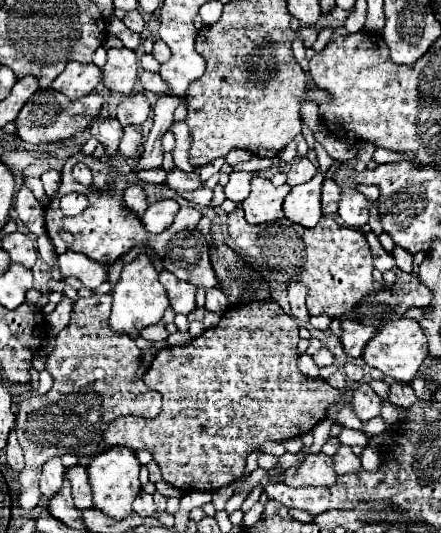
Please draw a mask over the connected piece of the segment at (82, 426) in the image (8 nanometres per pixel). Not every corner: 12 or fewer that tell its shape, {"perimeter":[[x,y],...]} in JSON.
{"perimeter":[[112,295],[80,297],[46,359],[54,385],[18,407],[18,505],[42,463],[90,459],[120,415],[154,419],[140,349],[106,327]]}

